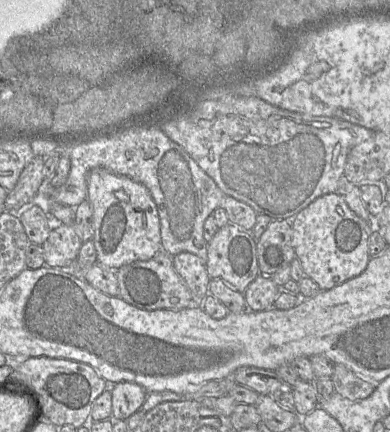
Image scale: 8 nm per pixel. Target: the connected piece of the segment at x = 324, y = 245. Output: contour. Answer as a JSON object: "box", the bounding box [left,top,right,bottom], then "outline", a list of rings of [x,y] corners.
{"box":[292,193,370,291],"outline":[[[337,193],[318,197],[296,214],[292,223],[295,257],[321,291],[329,290],[358,275],[370,260],[367,223]]]}

